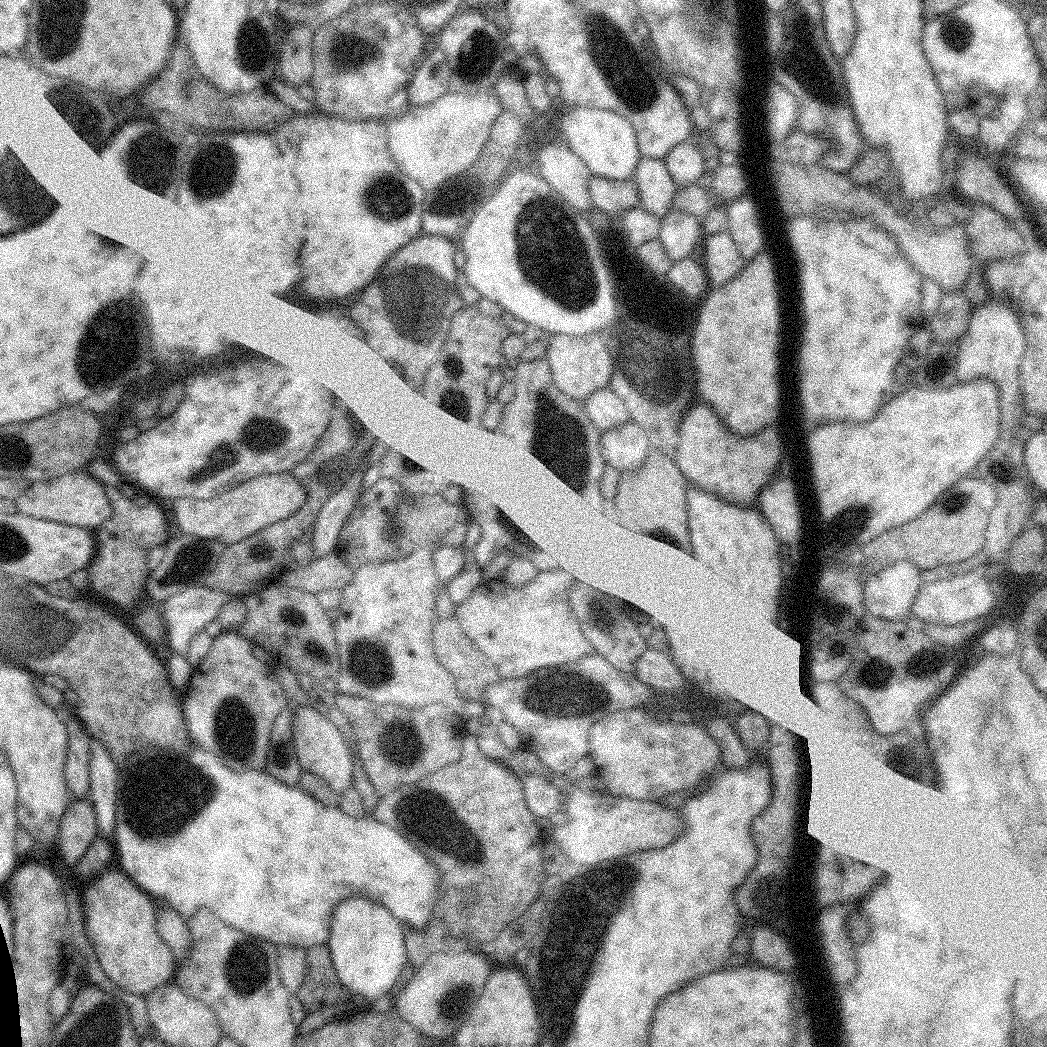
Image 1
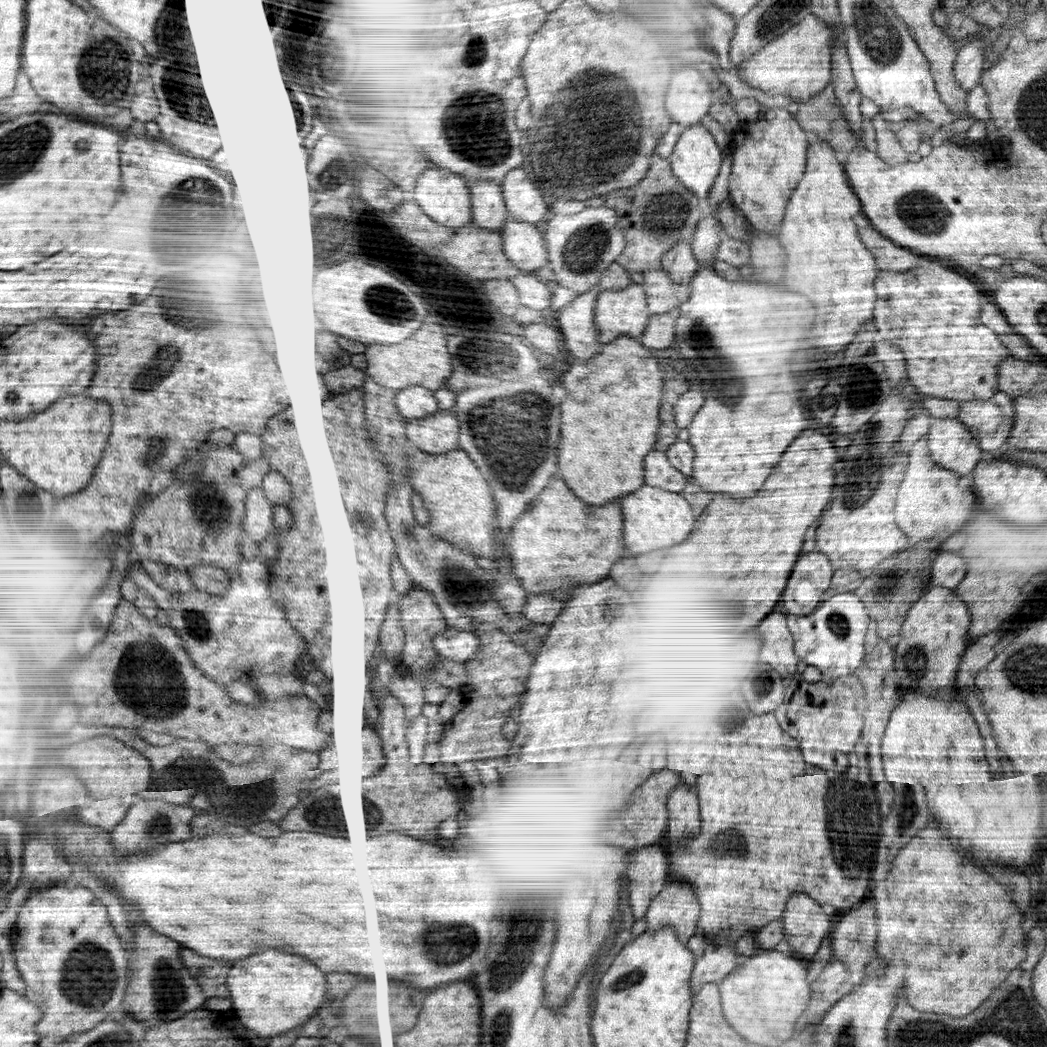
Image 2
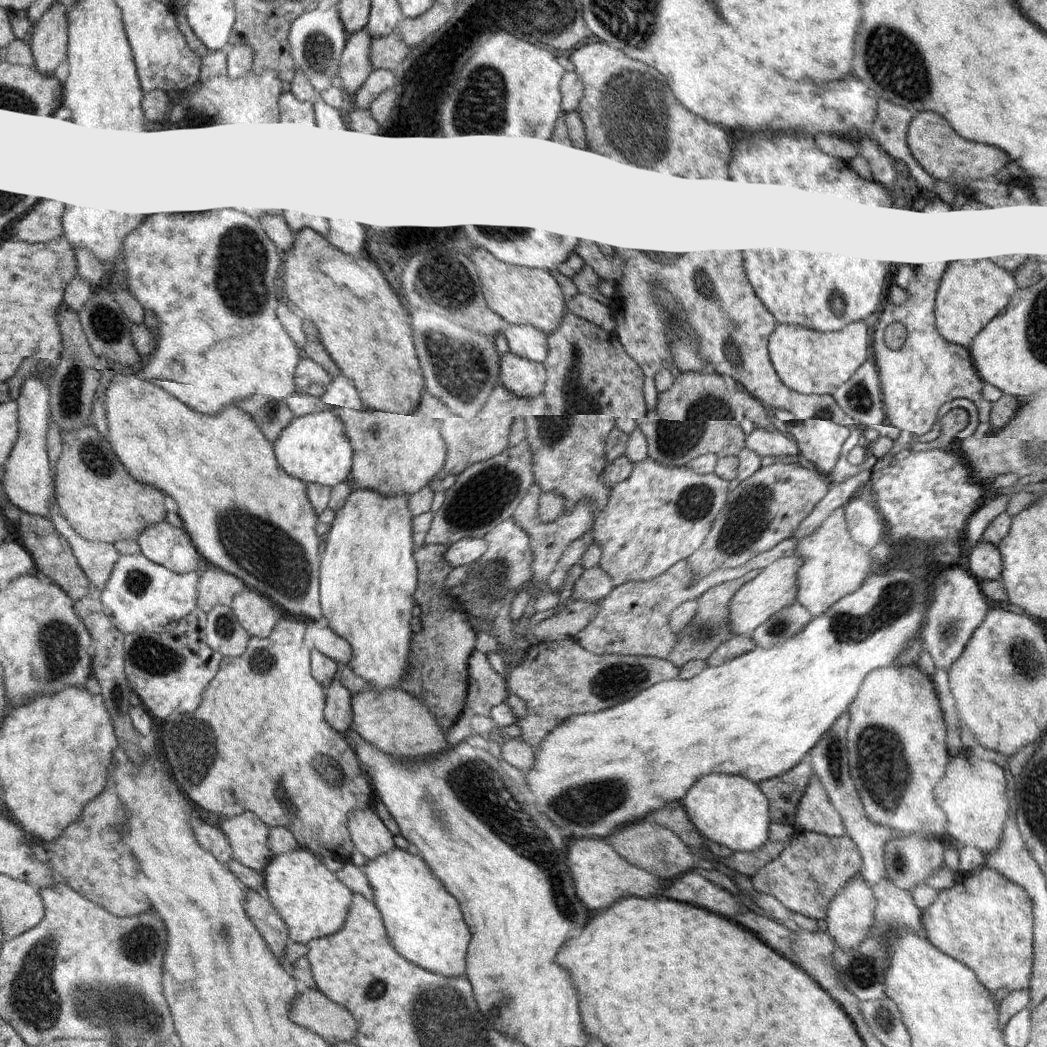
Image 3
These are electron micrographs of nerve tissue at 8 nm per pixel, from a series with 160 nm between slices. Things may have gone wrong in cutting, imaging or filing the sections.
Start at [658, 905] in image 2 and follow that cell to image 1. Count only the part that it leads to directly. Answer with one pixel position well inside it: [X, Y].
[776, 951]

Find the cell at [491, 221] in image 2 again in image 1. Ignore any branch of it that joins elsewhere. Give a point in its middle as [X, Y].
[656, 191]

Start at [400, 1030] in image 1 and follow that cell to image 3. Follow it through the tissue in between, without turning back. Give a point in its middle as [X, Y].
[811, 868]

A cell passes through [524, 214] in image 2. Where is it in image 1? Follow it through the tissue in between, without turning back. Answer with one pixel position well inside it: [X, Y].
[686, 163]

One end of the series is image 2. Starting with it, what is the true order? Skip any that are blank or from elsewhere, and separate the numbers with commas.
2, 3, 1

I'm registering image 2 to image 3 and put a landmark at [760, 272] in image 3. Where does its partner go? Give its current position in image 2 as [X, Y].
[99, 352]

